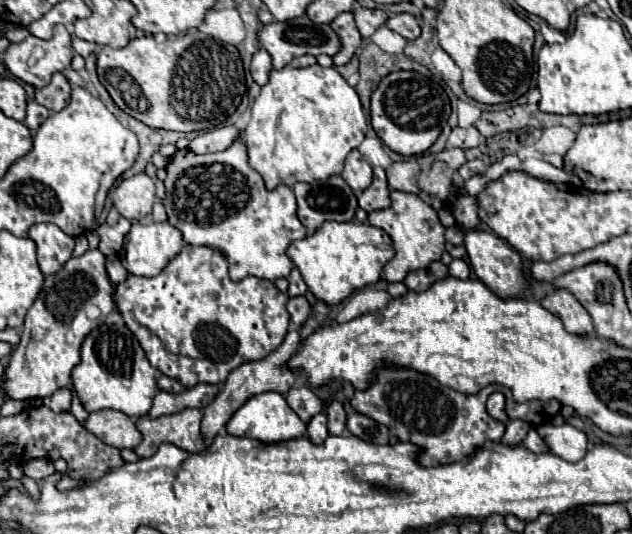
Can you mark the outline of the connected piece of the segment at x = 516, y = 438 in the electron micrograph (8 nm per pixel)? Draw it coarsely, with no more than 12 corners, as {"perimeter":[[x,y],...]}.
{"perimeter":[[509,421],[501,439],[503,445],[521,445],[529,423]]}

